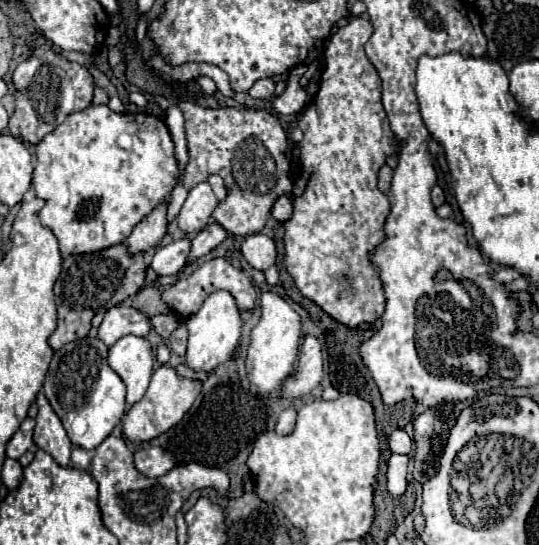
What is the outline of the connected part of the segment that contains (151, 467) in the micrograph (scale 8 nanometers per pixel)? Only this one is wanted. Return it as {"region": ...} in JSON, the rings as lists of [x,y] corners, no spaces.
{"region":[[[147,446],[133,452],[133,464],[145,478],[161,478],[175,466],[175,460],[163,448]]]}

